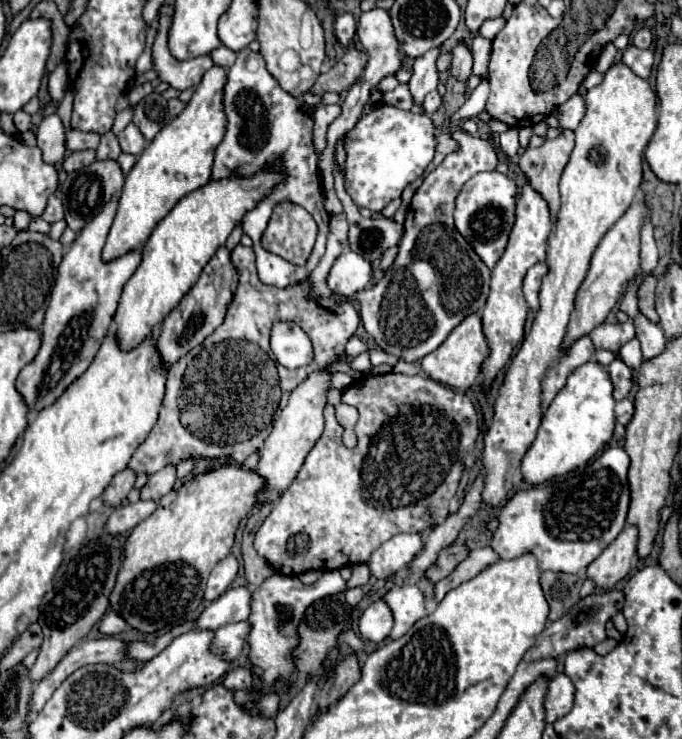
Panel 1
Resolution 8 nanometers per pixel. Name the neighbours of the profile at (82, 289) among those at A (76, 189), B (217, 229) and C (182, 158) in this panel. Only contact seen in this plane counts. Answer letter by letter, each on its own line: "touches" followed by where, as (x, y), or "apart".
A: touches (96, 215)
B: touches (122, 290)
C: touches (107, 236)

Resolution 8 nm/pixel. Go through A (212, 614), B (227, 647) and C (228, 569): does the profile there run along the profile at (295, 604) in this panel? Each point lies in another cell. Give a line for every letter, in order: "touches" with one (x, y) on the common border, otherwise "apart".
A: touches (249, 604)
B: touches (247, 630)
C: apart

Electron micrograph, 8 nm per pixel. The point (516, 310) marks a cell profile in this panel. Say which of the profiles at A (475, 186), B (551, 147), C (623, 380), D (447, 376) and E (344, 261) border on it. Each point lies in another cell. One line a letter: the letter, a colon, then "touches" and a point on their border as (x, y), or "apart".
A: touches (509, 234)
B: touches (543, 200)
C: apart
D: touches (486, 344)
E: apart

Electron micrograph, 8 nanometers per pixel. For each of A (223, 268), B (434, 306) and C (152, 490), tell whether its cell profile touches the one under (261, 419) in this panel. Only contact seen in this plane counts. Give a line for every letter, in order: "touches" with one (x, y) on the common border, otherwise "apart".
A: touches (225, 314)
B: touches (358, 314)
C: touches (162, 468)

